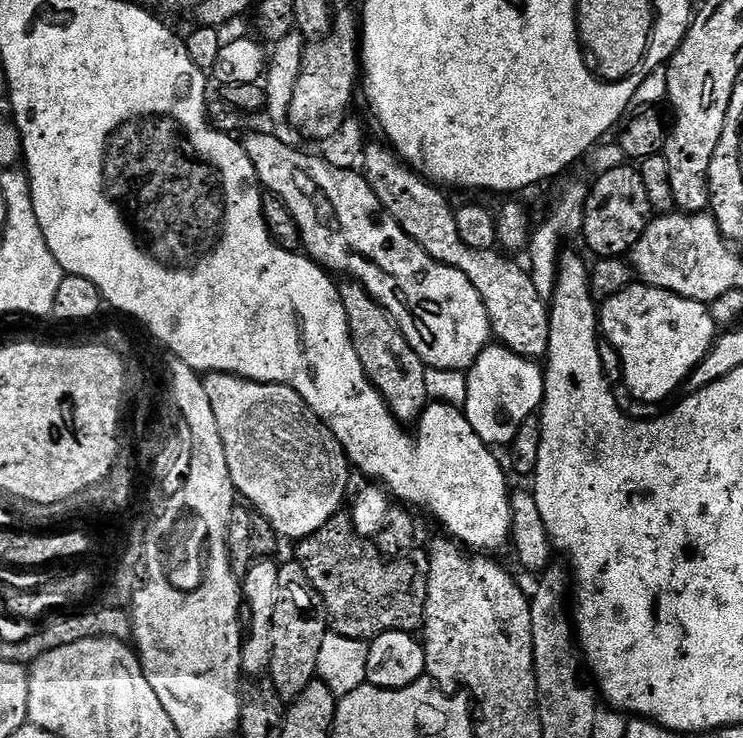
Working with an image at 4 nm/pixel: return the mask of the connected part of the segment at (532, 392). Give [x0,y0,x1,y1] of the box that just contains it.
[464,344,544,448]

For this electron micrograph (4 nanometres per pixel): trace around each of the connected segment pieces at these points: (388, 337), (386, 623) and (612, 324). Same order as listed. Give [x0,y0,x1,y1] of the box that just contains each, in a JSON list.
[[339,278,430,426],[295,514,428,642],[599,282,718,404]]

